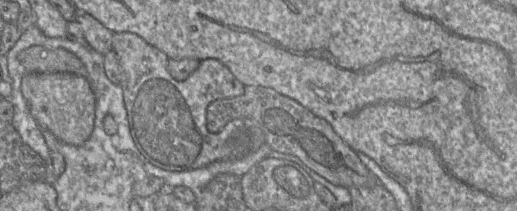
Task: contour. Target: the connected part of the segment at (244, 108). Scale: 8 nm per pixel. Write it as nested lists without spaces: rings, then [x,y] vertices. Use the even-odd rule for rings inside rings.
[[[245,86],[242,95],[216,100],[206,109],[206,128],[210,133],[220,132],[234,119],[255,121],[265,135],[265,143],[273,151],[298,157],[314,172],[334,185],[346,188],[373,188],[381,184],[326,120],[315,116],[297,101],[272,88]]]

